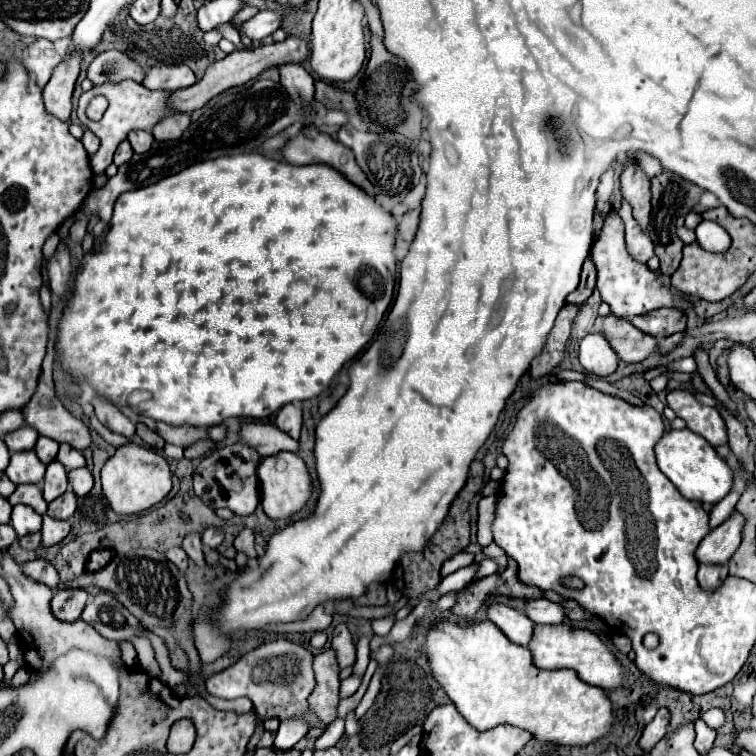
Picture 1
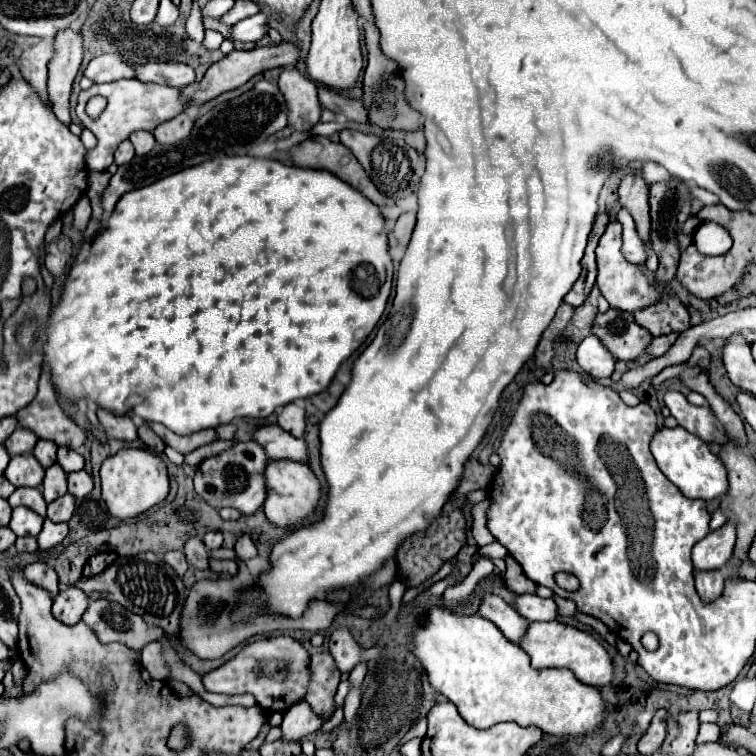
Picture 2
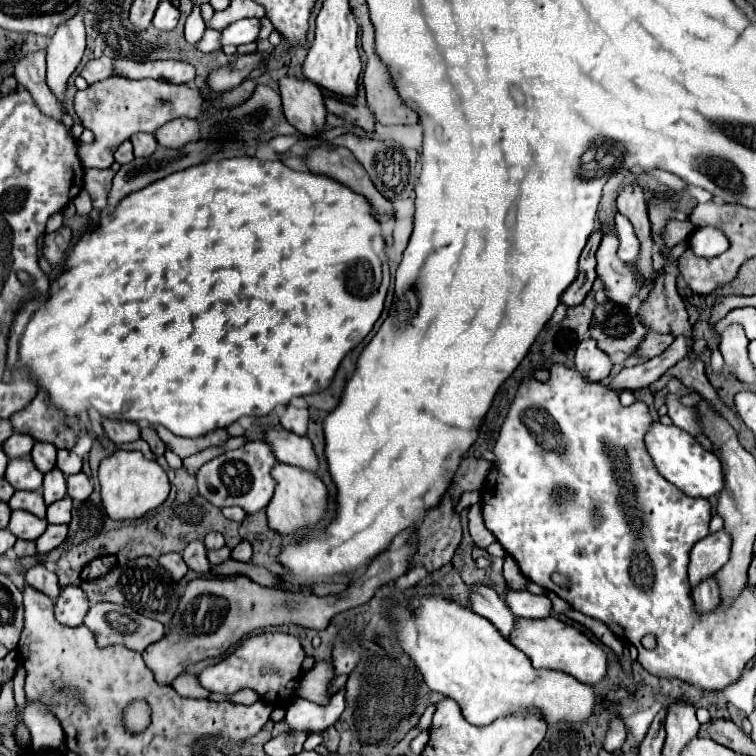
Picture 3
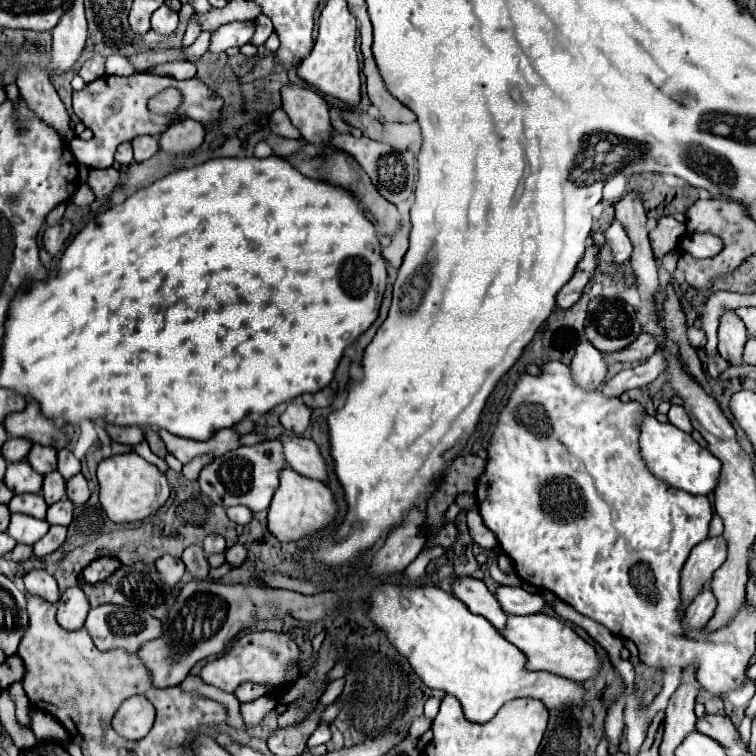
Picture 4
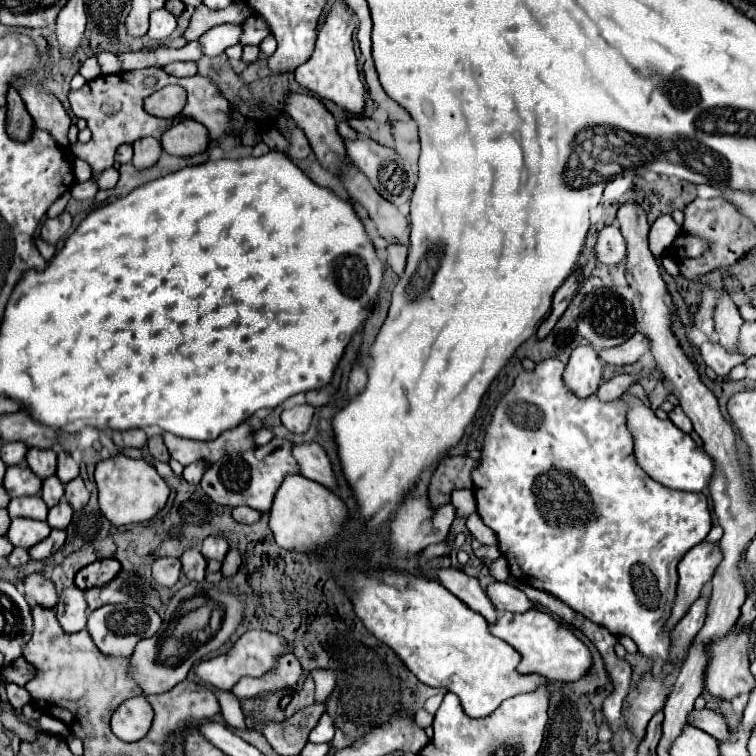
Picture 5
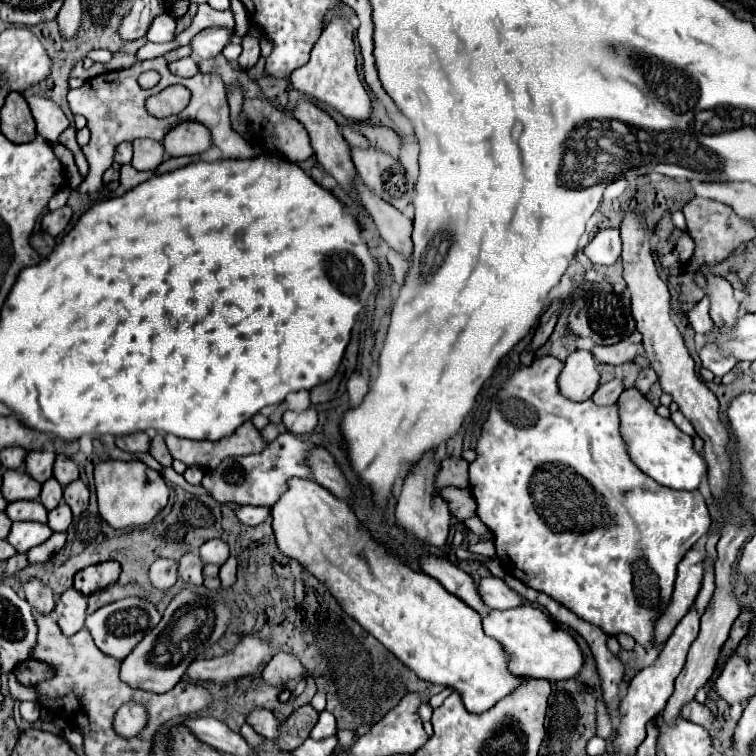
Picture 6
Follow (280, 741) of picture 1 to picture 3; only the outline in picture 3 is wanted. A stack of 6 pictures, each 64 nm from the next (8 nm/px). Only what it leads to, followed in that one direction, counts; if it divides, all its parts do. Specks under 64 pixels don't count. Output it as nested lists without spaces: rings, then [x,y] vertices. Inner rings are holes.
[[[338,690],[328,706],[312,704],[304,698],[296,698],[288,710],[284,722],[288,724],[290,732],[322,732],[332,726],[340,714],[344,712],[344,694],[346,690]]]

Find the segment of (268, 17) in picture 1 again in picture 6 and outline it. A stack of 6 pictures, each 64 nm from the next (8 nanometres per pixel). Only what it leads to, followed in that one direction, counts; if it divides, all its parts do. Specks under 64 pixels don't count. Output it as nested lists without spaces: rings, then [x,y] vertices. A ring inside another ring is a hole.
[[[206,28],[202,32],[198,32],[192,38],[192,58],[194,60],[202,60],[202,58],[214,58],[216,54],[220,54],[224,50],[226,44],[230,44],[230,38],[234,36],[232,28]]]

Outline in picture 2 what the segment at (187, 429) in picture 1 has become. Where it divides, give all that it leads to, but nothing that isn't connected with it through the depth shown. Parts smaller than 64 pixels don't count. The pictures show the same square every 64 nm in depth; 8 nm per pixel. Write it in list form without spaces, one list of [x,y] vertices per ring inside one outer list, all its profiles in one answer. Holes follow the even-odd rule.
[[[150,422],[148,426],[150,426],[168,446],[180,450],[182,454],[188,454],[188,452],[192,452],[192,450],[196,450],[196,448],[200,448],[200,446],[204,446],[204,444],[216,440],[216,432],[214,432],[212,428],[200,430],[200,432],[194,432],[194,434],[186,434],[186,436],[180,436],[180,434],[168,430],[164,424]]]

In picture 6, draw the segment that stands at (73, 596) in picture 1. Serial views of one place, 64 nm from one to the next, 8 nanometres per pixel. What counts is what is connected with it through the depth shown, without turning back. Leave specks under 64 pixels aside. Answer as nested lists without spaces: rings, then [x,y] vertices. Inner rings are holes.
[[[68,588],[56,602],[54,608],[58,626],[66,636],[76,634],[78,630],[84,628],[86,620],[86,596],[78,592],[76,588]]]

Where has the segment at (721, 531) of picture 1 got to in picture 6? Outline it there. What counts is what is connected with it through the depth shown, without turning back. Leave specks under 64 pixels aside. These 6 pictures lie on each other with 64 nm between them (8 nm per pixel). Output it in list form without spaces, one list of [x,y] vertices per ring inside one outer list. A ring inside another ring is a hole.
[[[698,548],[688,550],[686,556],[680,560],[672,602],[670,602],[668,610],[656,622],[656,644],[664,644],[664,640],[668,640],[668,636],[672,634],[676,624],[682,620],[682,616],[694,604],[694,600],[700,592],[700,586],[702,586],[704,570],[706,570],[704,562],[706,562],[706,552],[698,550]]]

